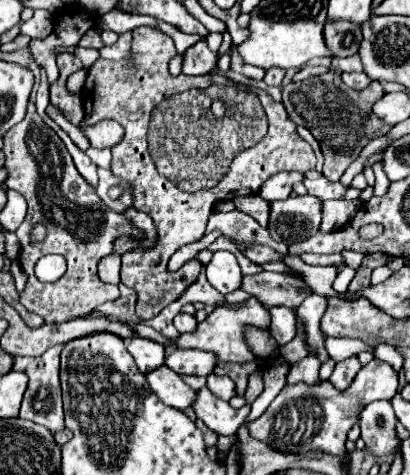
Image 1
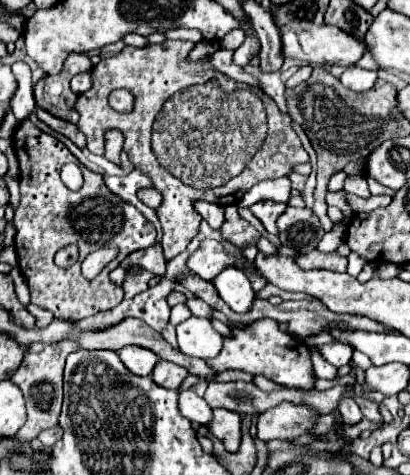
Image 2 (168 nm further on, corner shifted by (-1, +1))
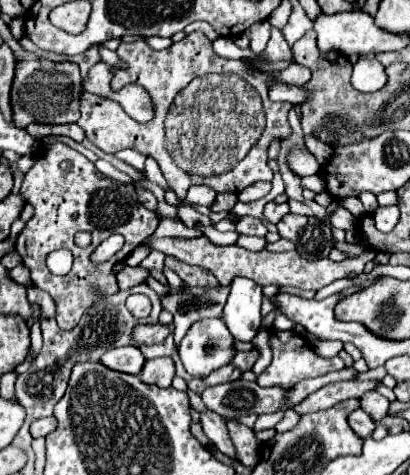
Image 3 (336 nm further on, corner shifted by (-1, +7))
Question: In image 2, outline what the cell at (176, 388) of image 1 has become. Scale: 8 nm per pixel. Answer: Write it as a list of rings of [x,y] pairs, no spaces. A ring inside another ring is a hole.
[[[193,390],[179,392],[179,410],[185,418],[189,418],[191,422],[205,426],[205,428],[213,420],[213,410],[209,408],[209,404],[203,398],[199,398]]]

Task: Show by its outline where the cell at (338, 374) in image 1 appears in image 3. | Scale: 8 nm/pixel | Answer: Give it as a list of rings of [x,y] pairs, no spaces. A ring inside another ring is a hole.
[[[357,408],[357,410],[353,410],[353,412],[349,414],[349,426],[353,428],[353,432],[355,432],[357,436],[367,438],[367,436],[371,436],[371,432],[373,432],[373,428],[375,428],[375,422],[371,420],[371,416],[369,416],[367,412],[363,412],[361,408]]]

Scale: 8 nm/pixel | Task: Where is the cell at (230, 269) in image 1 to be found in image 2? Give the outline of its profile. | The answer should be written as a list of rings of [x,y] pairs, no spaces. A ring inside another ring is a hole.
[[[227,268],[213,280],[213,284],[215,284],[219,296],[225,300],[225,304],[233,312],[251,310],[251,304],[255,300],[255,290],[251,288],[249,278],[241,270]]]

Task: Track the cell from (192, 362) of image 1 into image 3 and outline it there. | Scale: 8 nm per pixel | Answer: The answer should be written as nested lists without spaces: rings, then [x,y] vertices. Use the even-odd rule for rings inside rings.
[[[171,358],[147,360],[139,378],[147,384],[155,384],[155,386],[161,386],[161,388],[171,386],[171,382],[175,378],[175,362]]]

